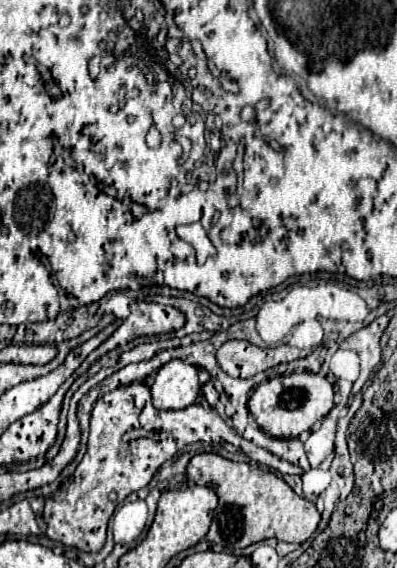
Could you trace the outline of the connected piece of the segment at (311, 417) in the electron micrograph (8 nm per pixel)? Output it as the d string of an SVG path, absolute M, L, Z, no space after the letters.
M289 373L281 377L267 379L257 385L249 397L249 413L255 417L259 427L273 437L289 439L303 431L311 431L317 421L321 421L333 409L333 385L319 373Z

